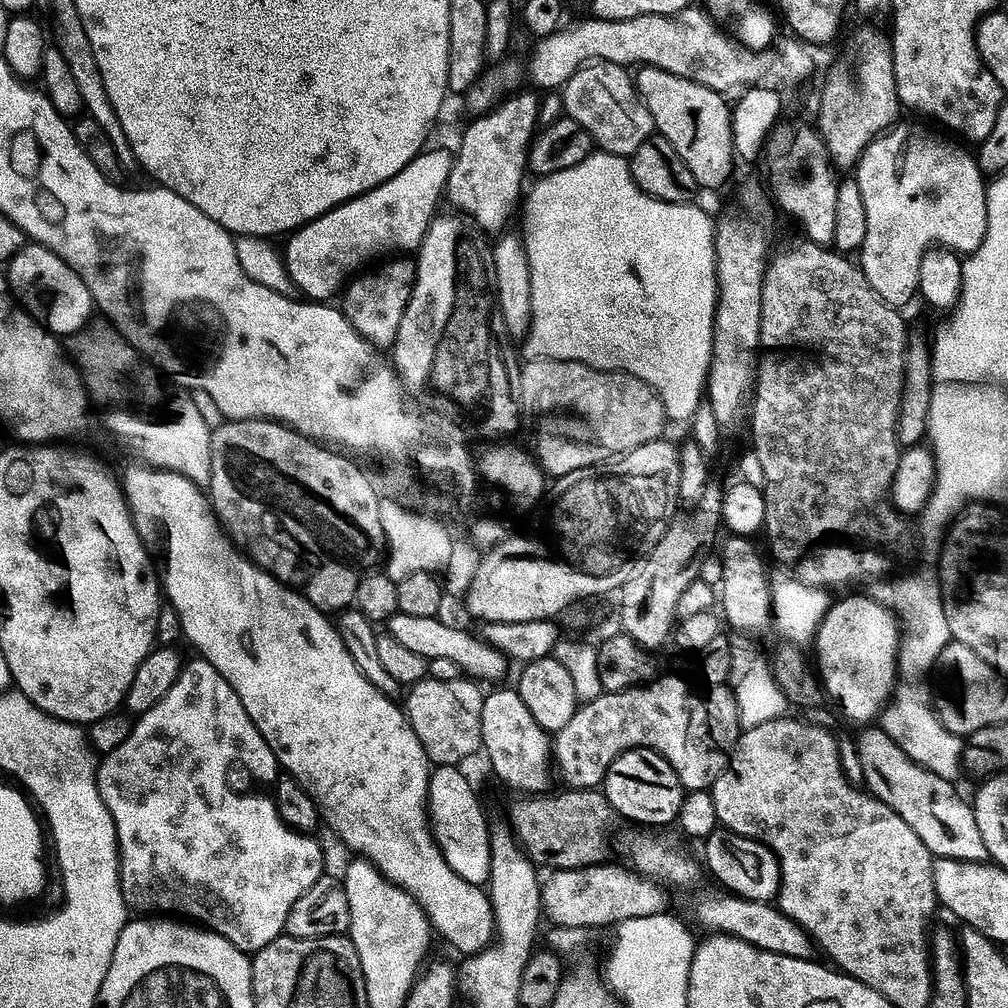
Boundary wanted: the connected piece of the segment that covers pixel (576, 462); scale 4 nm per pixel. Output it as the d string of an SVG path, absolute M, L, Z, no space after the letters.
M532 358L527 363L520 376L518 372L518 403L527 427L528 424L532 427L536 462L549 477L559 478L574 474L574 470L607 464L609 460L638 450L638 446L665 439L664 427L669 427L670 421L658 394L646 386L646 382L625 372L603 372L569 360Z

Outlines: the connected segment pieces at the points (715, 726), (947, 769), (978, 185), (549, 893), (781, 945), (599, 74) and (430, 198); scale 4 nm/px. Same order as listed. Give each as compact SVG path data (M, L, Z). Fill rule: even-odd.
M662 676L624 692L605 691L598 699L580 706L566 728L554 736L554 764L559 778L561 776L568 783L565 785L572 790L599 789L608 776L610 766L619 756L630 750L644 748L658 753L674 766L685 793L709 791L727 770L742 729L740 711L731 687L722 685L699 689L676 676Z
M916 572L909 580L880 582L871 589L870 595L883 608L896 613L902 629L900 641L900 666L895 693L882 713L882 729L905 751L915 764L950 781L961 774L964 763L965 741L950 734L942 726L934 707L934 688L928 685L942 650L953 643L950 625L947 622L943 594L937 573Z
M896 126L873 141L854 169L867 218L866 240L858 260L872 289L897 310L917 299L920 267L927 252L939 246L957 254L971 254L978 251L988 233L986 174L980 169L979 159L973 153L971 156L967 147L948 140L939 140L916 128Z
M609 863L592 865L590 867L575 868L574 870L553 871L548 880L545 879L541 889L541 907L545 919L551 921L553 927L582 929L616 927L624 921L633 921L634 918L663 916L667 913L668 896L657 881L649 879L638 872L620 867L610 866Z
M712 892L698 897L692 908L692 916L703 931L738 937L756 948L764 949L792 960L810 960L816 952L815 943L797 923L772 904L756 903L731 894Z
M591 63L581 68L562 89L562 108L574 122L586 125L599 151L608 152L612 156L633 157L638 148L656 132L656 123L643 98L638 94L633 73L622 65Z
M446 148L426 150L420 153L410 166L402 170L401 174L395 175L390 182L368 191L366 195L352 199L351 202L336 208L330 214L324 215L323 218L308 224L299 232L293 233L287 248L286 246L284 248L285 264L293 285L298 290L300 288L305 293L302 294L311 301L328 302L372 258L398 250L402 252L396 253L402 254L419 251L429 226L438 214L438 204L440 200L443 201L454 164L455 155L452 150L449 151Z

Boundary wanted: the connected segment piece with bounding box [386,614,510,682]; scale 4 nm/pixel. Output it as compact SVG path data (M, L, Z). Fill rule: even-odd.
M400 614L388 621L386 632L387 635L398 638L398 642L407 646L413 654L422 654L422 658L429 661L446 658L447 661L454 662L461 673L477 681L500 680L507 674L510 661L504 653L479 635L471 636L460 628L443 624L442 621L440 618L410 618L410 614Z

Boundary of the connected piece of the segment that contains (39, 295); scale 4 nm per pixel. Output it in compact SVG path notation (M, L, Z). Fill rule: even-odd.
M26 246L19 252L16 257L7 265L6 275L8 278L9 289L17 301L31 315L37 317L41 324L57 338L75 337L89 327L92 312L94 316L94 305L92 303L92 295L86 286L86 282L82 282L82 278L78 278L78 274L74 274L74 270L70 270L70 266L66 266L66 262L62 262L62 258L58 258L50 250L39 246Z

